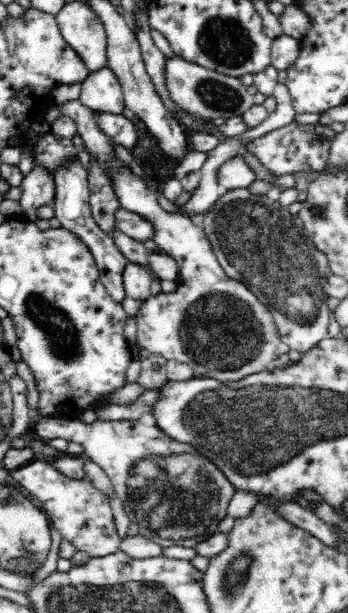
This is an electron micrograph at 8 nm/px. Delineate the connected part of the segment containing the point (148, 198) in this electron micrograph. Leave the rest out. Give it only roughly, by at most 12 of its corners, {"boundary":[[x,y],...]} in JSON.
{"boundary":[[79,99],[58,103],[121,207],[149,219],[177,289],[145,299],[136,345],[236,382],[283,349],[192,217],[114,156]]}

